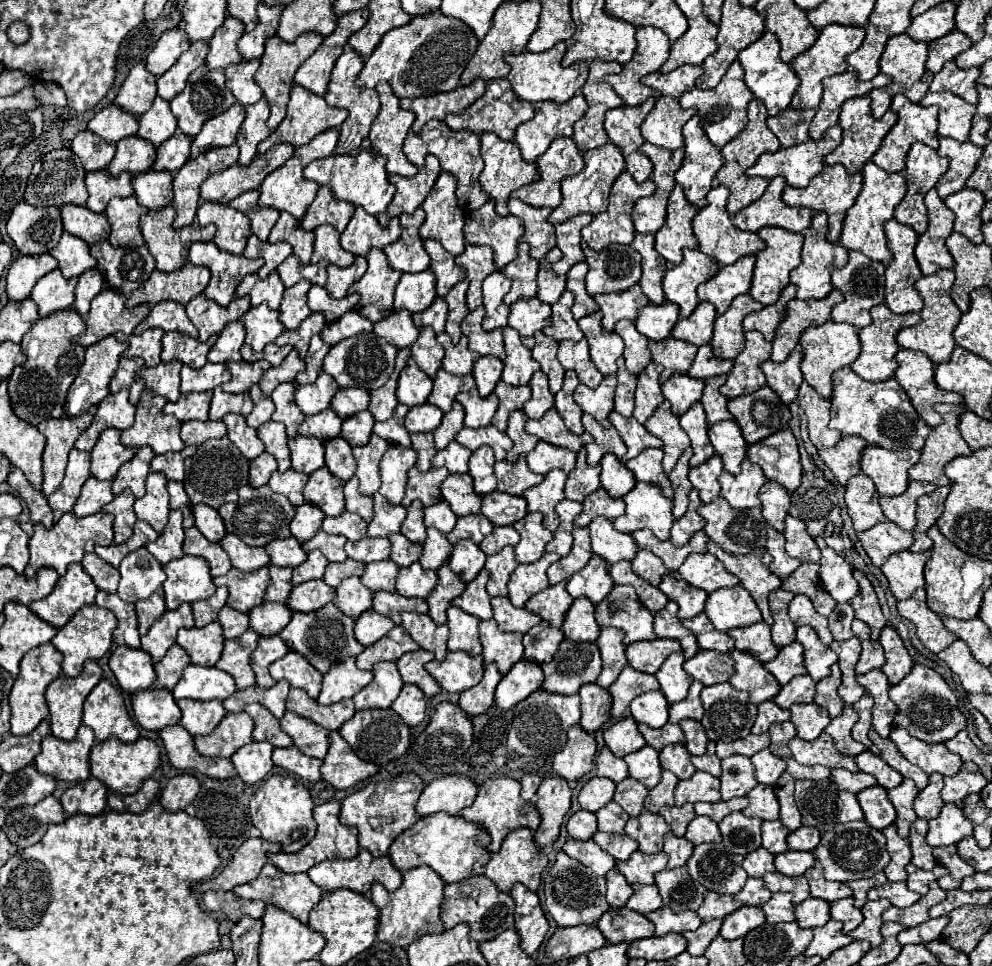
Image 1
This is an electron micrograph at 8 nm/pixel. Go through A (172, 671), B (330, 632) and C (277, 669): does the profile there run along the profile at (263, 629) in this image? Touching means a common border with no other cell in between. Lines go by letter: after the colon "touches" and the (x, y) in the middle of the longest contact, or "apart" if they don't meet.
A: apart
B: touches (286, 624)
C: apart

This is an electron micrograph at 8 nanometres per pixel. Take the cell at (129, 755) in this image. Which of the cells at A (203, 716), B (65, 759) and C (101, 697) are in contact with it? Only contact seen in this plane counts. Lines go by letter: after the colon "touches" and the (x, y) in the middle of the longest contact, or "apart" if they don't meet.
A: apart
B: touches (88, 760)
C: touches (119, 739)

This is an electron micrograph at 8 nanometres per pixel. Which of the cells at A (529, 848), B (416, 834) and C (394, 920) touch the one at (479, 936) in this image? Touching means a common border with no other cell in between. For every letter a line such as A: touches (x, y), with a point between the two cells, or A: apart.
A: touches (495, 884)
B: touches (464, 878)
C: touches (439, 908)

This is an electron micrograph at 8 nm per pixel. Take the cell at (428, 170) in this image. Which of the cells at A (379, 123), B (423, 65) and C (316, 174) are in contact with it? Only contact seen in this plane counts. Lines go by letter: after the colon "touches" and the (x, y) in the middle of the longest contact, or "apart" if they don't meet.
A: touches (404, 176)
B: apart
C: touches (393, 195)

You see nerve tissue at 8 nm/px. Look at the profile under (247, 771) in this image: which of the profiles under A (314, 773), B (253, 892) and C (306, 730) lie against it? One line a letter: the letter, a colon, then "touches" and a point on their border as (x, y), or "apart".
A: touches (272, 756)
B: apart
C: apart

